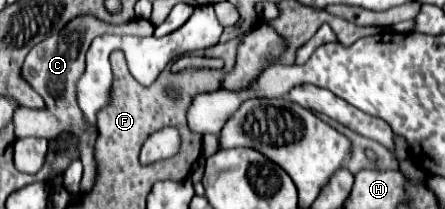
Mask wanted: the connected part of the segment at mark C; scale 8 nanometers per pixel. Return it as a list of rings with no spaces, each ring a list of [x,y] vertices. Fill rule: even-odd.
[[[76,17],[60,33],[50,35],[40,45],[36,45],[28,53],[28,57],[22,65],[24,81],[46,101],[46,107],[48,107],[46,111],[38,111],[36,137],[52,139],[54,135],[58,135],[62,131],[70,131],[78,137],[78,151],[80,151],[80,159],[82,159],[82,165],[84,165],[82,181],[80,181],[80,193],[90,193],[94,183],[96,183],[94,143],[96,143],[96,137],[98,137],[98,129],[96,129],[96,125],[84,123],[84,115],[80,111],[78,99],[76,99],[76,83],[84,73],[84,55],[86,55],[90,43],[92,43],[92,39],[96,39],[98,35],[104,35],[104,33],[146,37],[146,35],[154,33],[154,25],[146,19],[134,19],[126,25],[106,25],[104,21],[96,21],[96,17]]]

